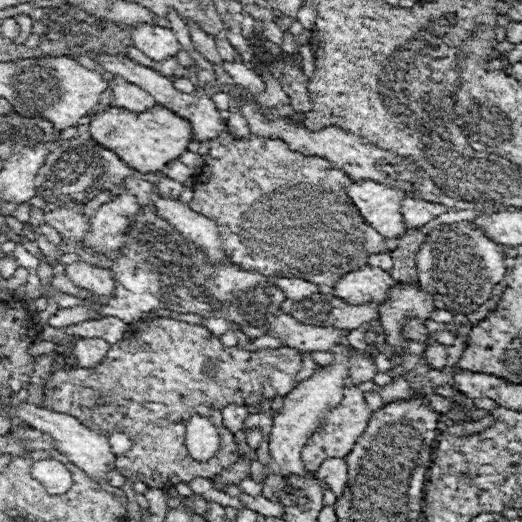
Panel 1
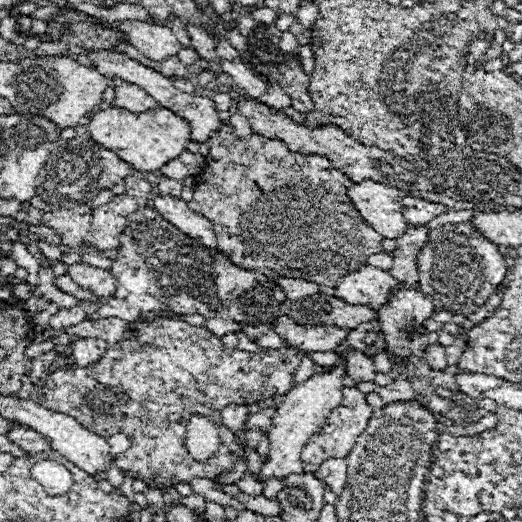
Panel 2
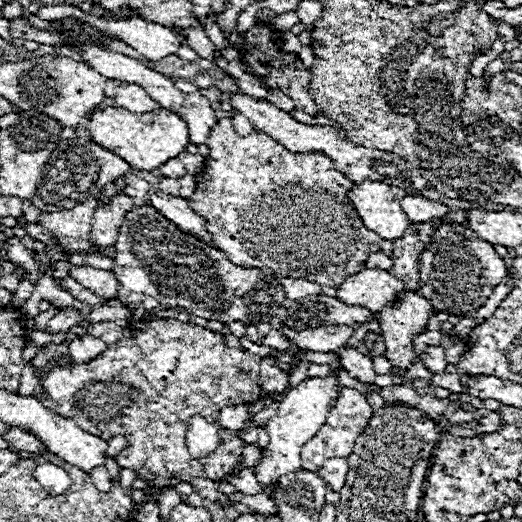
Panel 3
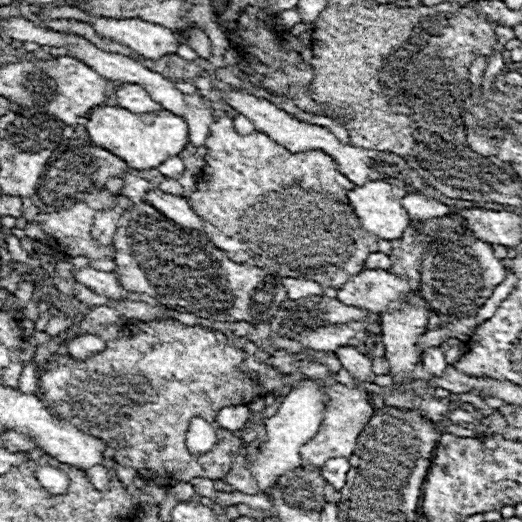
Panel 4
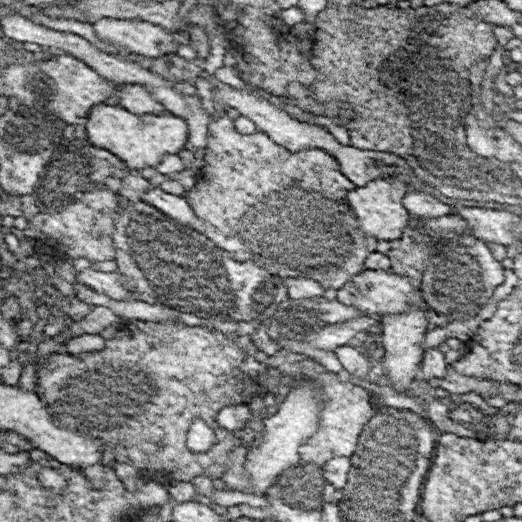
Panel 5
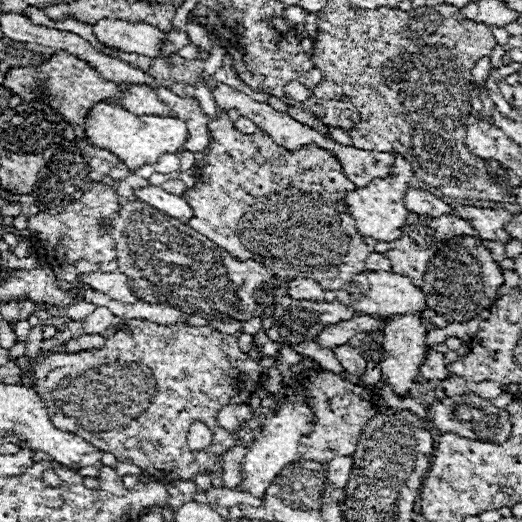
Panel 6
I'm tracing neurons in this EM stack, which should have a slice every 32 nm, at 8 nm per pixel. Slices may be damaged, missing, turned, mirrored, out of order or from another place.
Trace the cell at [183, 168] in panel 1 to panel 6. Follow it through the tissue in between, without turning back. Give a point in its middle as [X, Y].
[170, 163]

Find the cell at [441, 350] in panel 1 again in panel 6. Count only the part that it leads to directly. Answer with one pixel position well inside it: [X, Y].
[434, 368]

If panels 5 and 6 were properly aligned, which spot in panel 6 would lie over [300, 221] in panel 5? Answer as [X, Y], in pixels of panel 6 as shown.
[300, 221]

